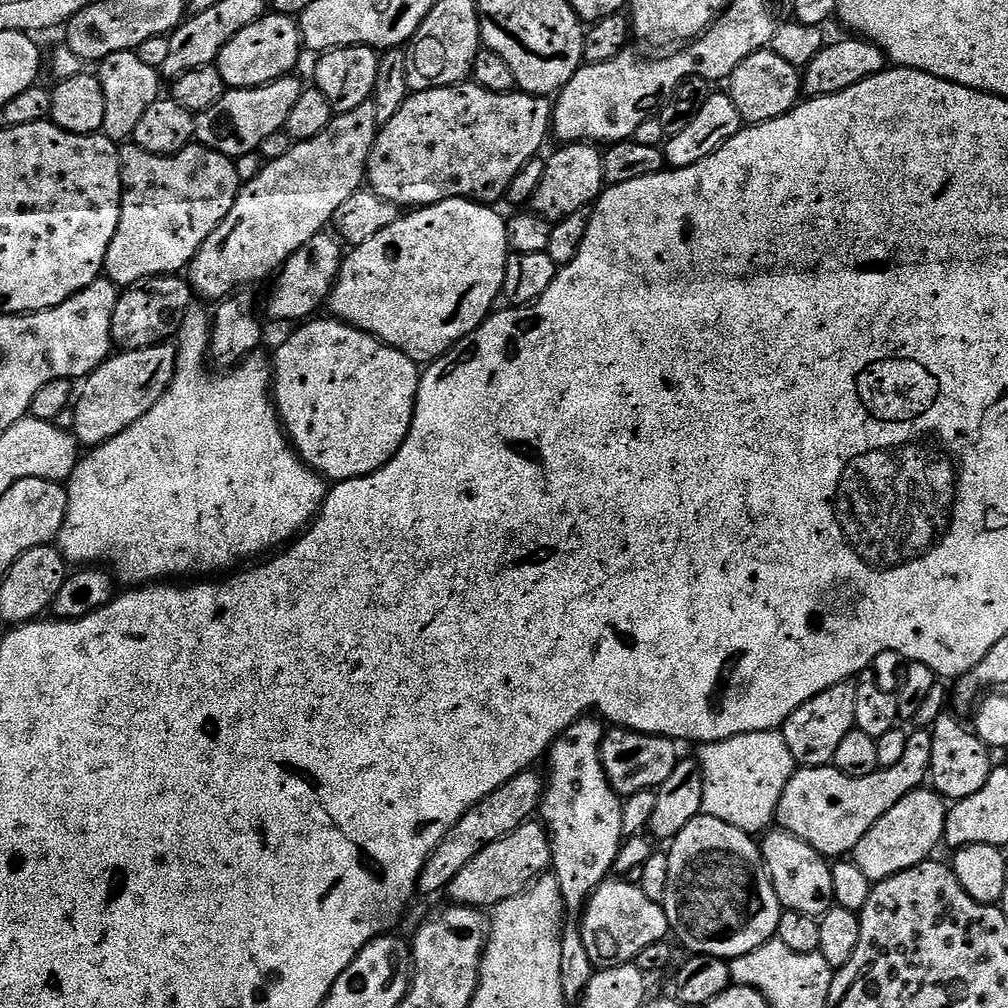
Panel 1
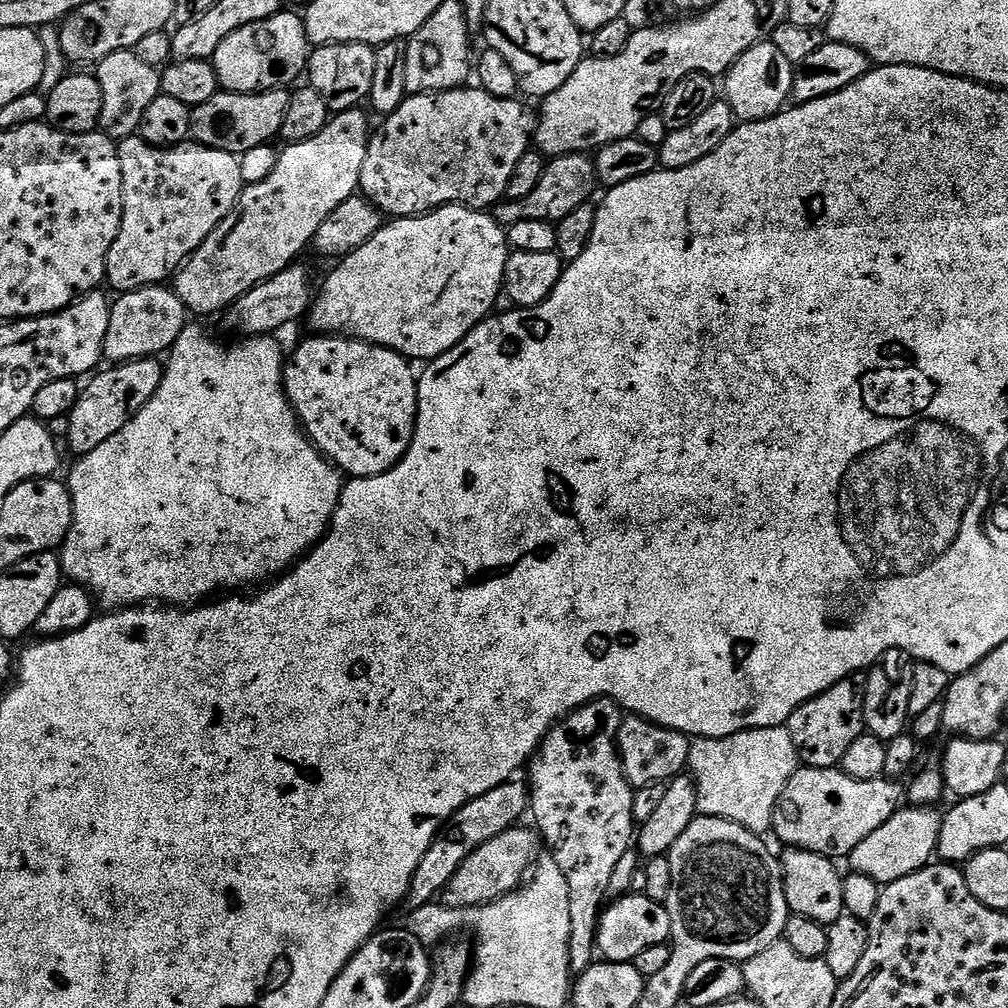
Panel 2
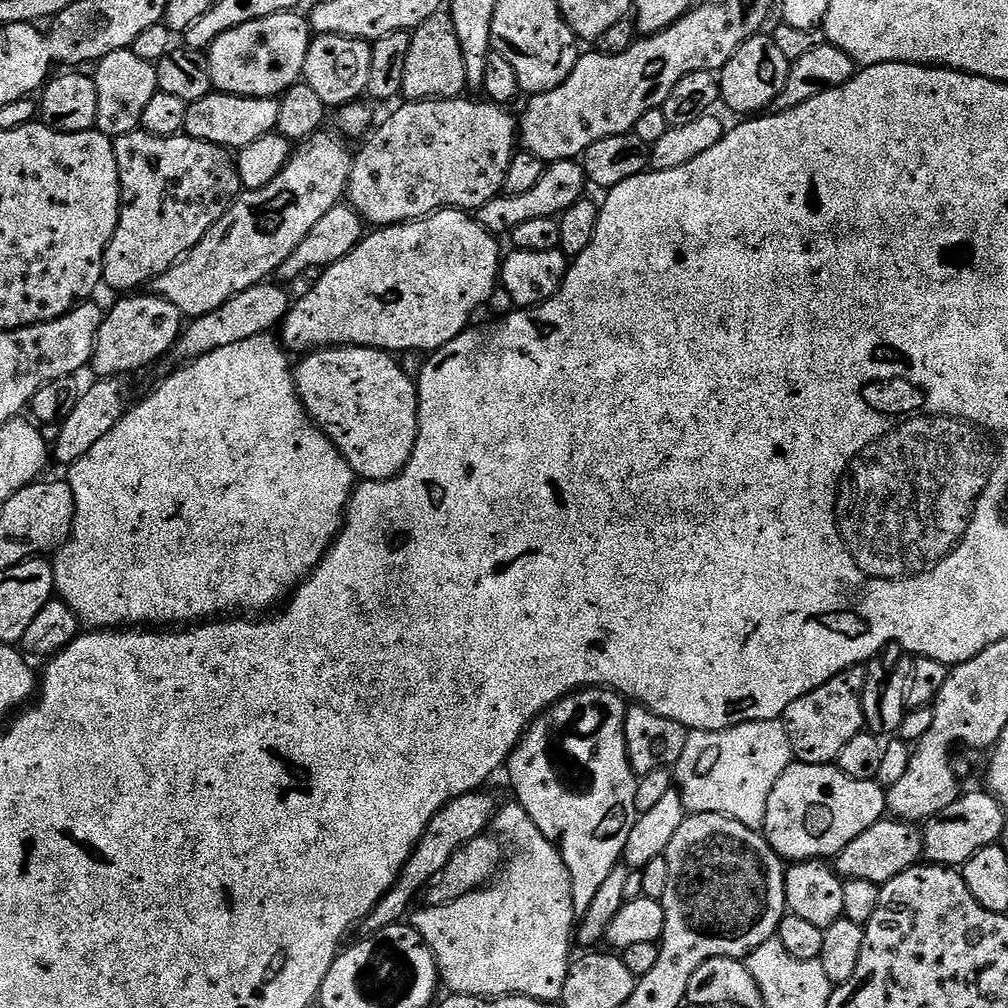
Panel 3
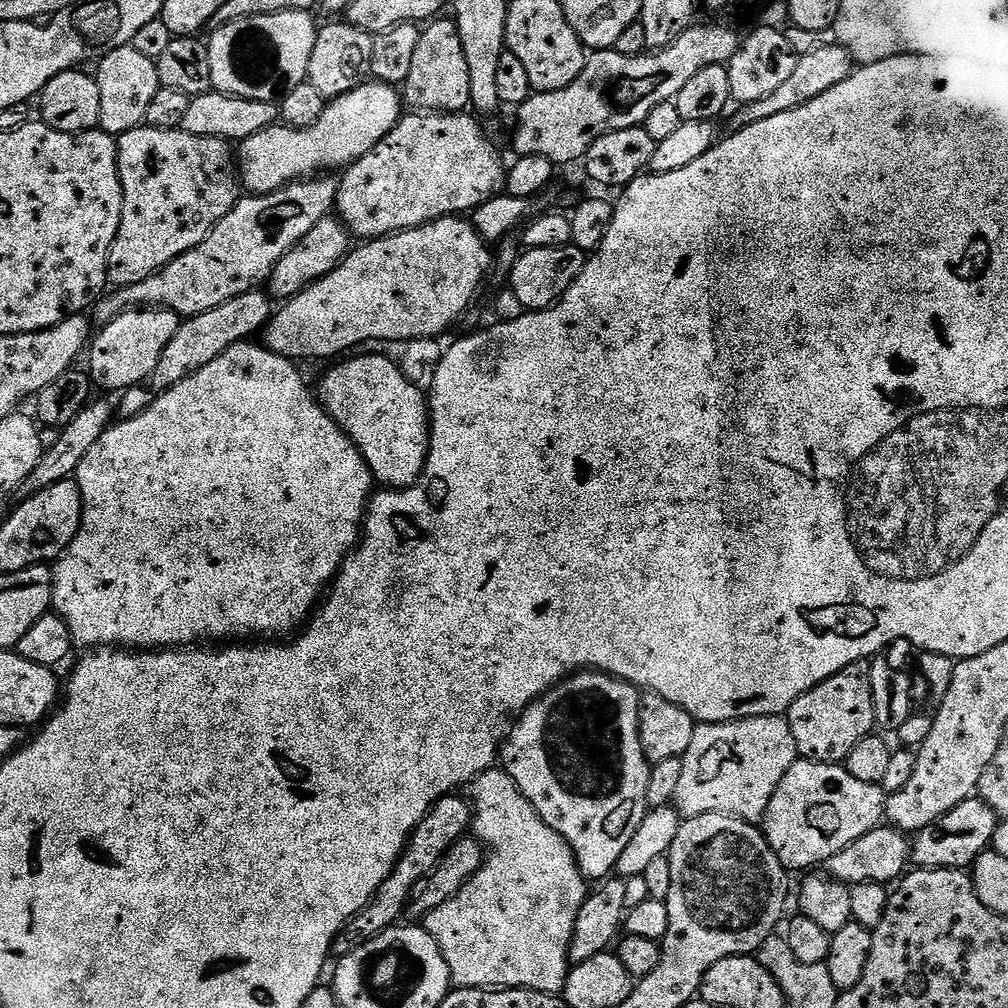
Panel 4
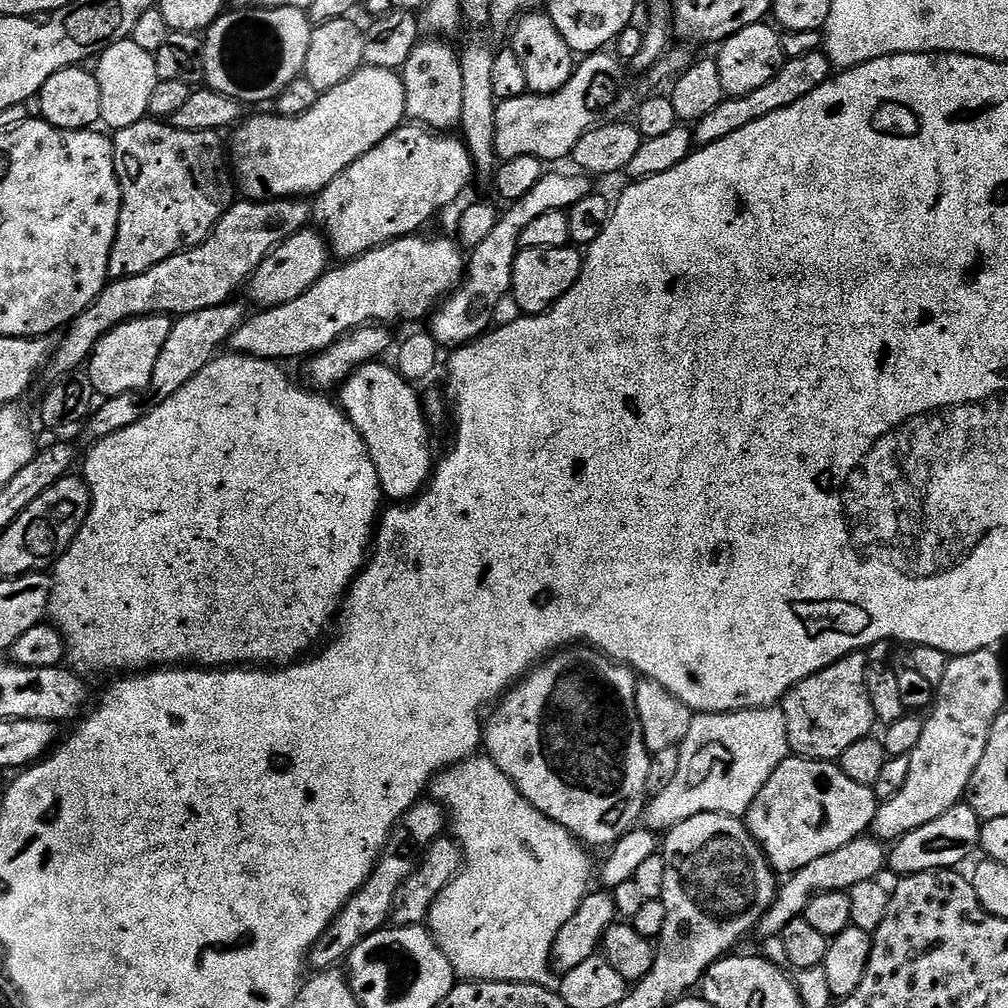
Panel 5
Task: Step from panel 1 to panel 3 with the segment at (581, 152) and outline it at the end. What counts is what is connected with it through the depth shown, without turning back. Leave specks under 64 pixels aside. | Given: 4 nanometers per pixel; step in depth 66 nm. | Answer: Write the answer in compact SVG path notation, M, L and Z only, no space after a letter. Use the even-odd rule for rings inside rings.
M558 160L549 163L544 169L542 179L527 194L513 196L495 196L490 202L475 209L474 215L485 230L497 238L507 237L522 222L531 222L534 218L556 218L565 212L574 202L585 199L586 177L583 163L576 160Z

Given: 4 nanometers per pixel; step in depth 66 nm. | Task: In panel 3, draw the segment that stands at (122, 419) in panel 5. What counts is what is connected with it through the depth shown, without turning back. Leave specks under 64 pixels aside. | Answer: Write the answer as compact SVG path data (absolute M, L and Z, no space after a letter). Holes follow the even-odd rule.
M265 282L250 286L250 290L242 290L242 294L234 294L230 302L218 306L218 310L210 310L210 314L202 314L191 321L192 324L181 331L176 340L174 356L180 362L191 362L200 356L210 354L214 350L222 350L222 346L234 346L234 342L246 342L246 338L263 336L271 333L283 321L290 307L288 292L279 283Z

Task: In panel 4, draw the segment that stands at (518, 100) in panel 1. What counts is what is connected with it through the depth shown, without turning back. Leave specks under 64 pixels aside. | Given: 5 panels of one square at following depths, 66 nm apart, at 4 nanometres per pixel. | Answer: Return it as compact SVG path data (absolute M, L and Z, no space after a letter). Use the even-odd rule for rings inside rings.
M467 111L401 115L378 146L343 169L344 177L339 177L336 186L334 212L353 237L361 236L359 239L367 242L394 232L405 232L408 228L419 228L444 216L468 214L494 195L503 185L506 172L502 164L500 168L500 156L491 138L480 130L477 117L468 115Z

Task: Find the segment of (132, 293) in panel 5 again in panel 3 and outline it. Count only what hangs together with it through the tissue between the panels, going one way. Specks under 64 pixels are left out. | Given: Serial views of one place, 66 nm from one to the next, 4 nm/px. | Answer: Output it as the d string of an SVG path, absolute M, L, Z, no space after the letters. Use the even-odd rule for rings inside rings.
M321 130L311 140L301 143L274 182L261 188L241 191L226 214L222 214L222 218L210 226L202 242L198 242L198 246L190 249L174 266L170 266L170 270L152 281L151 291L166 302L178 306L181 317L195 318L210 314L210 310L218 310L218 306L230 302L230 298L234 298L234 294L242 294L242 290L250 290L250 286L265 283L271 277L268 275L271 272L273 275L280 269L282 262L294 254L306 234L314 230L315 224L322 222L322 214L345 199L354 156L351 151L348 153L343 135L328 131Z

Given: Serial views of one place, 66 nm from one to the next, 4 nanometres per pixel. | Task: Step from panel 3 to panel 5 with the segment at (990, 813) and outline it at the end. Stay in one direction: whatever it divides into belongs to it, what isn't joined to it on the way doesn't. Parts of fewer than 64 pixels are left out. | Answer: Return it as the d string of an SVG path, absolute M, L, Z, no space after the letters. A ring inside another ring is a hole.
M955 804L942 818L934 818L934 822L926 822L926 826L918 826L918 830L910 830L910 834L895 841L886 856L887 867L893 868L897 877L959 869L959 864L979 849L981 823L980 815L969 804Z

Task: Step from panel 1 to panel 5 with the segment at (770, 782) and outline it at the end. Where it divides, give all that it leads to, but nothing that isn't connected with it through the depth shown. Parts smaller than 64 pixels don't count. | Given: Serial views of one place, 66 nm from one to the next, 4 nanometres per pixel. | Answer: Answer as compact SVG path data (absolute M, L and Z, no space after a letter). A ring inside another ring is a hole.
M773 706L743 708L741 712L701 712L693 715L690 734L686 734L684 743L679 745L679 749L678 774L674 774L668 785L647 801L642 817L643 823L652 830L667 830L698 814L717 812L737 818L743 817L750 810L762 786L766 786L770 774L778 770L782 761L789 759L790 749L784 709Z

